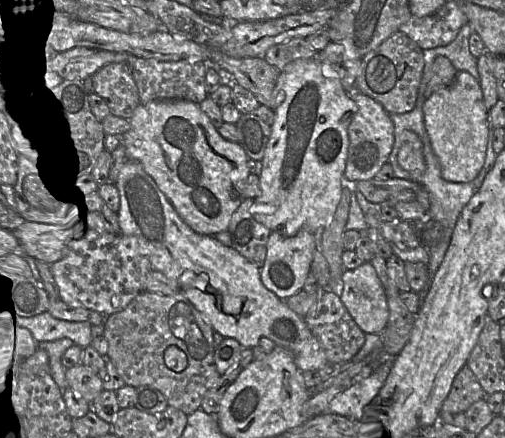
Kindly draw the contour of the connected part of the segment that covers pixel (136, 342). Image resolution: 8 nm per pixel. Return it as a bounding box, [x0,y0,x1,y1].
[102,291,221,416]

